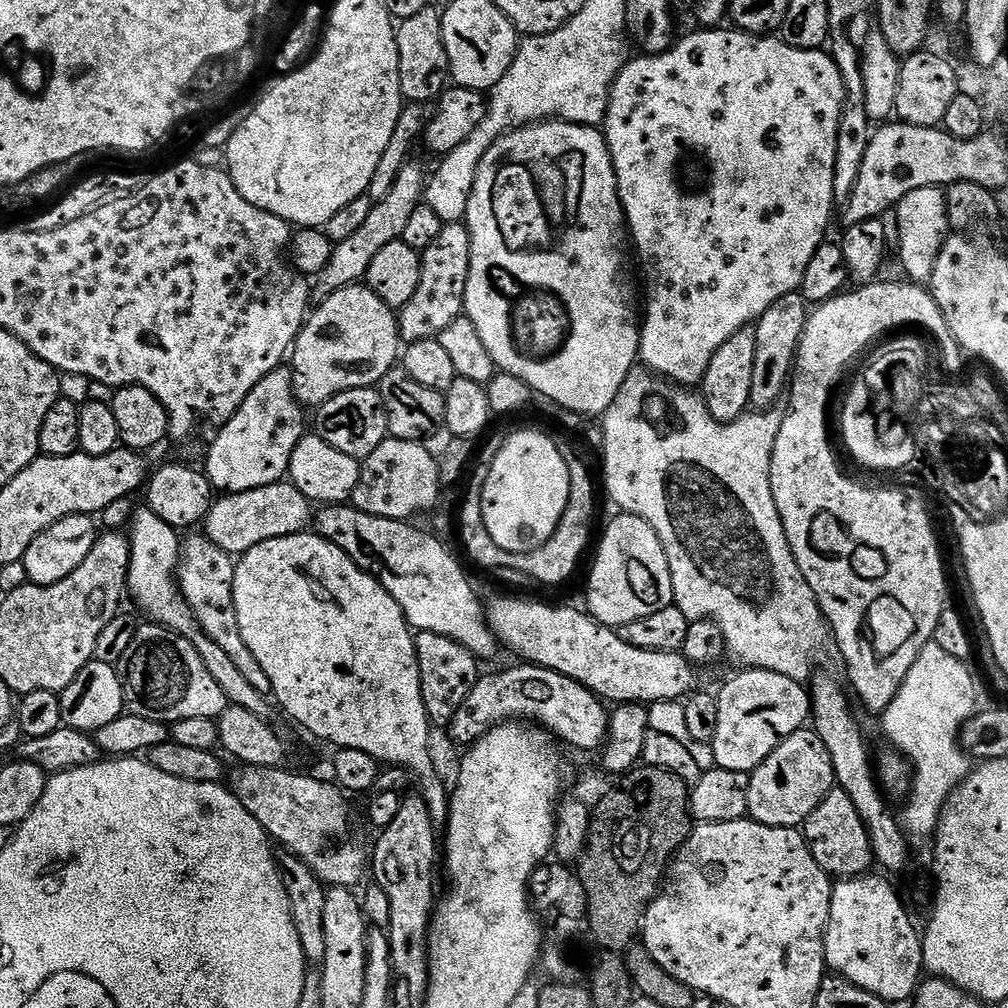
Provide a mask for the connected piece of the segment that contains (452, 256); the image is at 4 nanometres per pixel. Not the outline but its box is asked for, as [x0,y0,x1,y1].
[397,223,470,343]

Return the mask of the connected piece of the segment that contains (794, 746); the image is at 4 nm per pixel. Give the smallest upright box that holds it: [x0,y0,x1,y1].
[748,730,836,828]

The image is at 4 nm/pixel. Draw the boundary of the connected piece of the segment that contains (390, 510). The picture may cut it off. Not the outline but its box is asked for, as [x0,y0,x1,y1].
[352,438,440,521]

